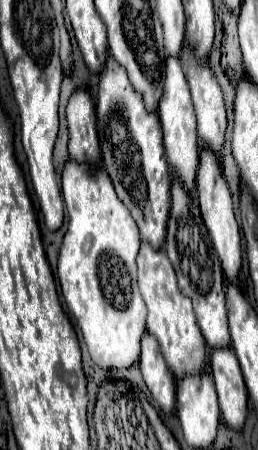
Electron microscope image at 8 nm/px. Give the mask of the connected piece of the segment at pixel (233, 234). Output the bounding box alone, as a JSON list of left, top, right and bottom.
[196,149,242,281]

